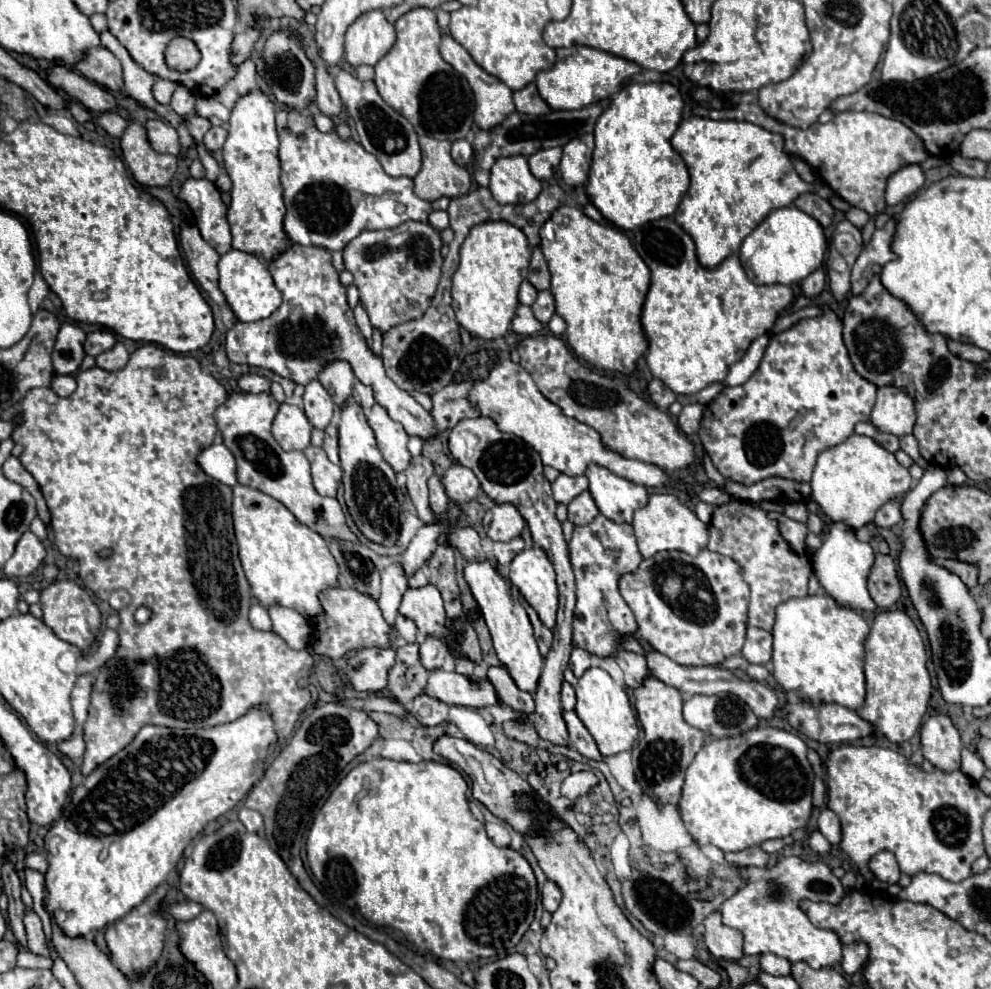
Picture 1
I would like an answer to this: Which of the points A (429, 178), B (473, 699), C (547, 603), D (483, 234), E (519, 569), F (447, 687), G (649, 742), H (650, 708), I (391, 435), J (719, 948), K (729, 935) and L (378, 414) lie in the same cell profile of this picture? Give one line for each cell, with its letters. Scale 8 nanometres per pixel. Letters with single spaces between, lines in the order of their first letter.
A
B F
C E
D
G H
I L
J K

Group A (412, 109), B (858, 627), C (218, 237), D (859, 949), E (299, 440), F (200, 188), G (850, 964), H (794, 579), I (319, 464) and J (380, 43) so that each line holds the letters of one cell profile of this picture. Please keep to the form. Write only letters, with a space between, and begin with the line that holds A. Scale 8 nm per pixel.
A
B
C F
D G
E
H
I
J

